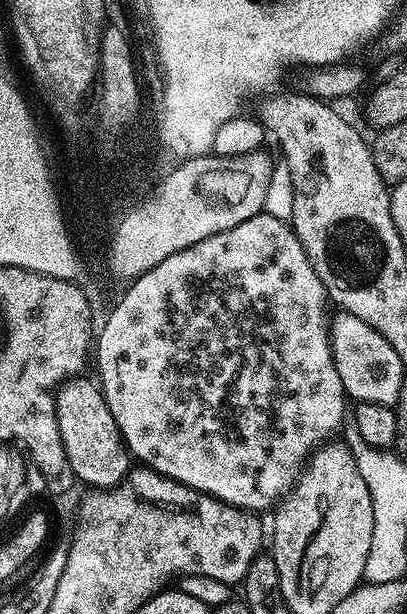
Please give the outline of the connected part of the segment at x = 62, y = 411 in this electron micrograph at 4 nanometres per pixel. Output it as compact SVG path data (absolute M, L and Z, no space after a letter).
M78 374L65 380L55 393L59 434L63 438L67 462L74 477L80 483L82 480L89 484L85 486L99 490L117 488L131 472L129 449L121 439L115 418L111 418L111 410L100 387L92 379L84 380L83 377L84 375Z

